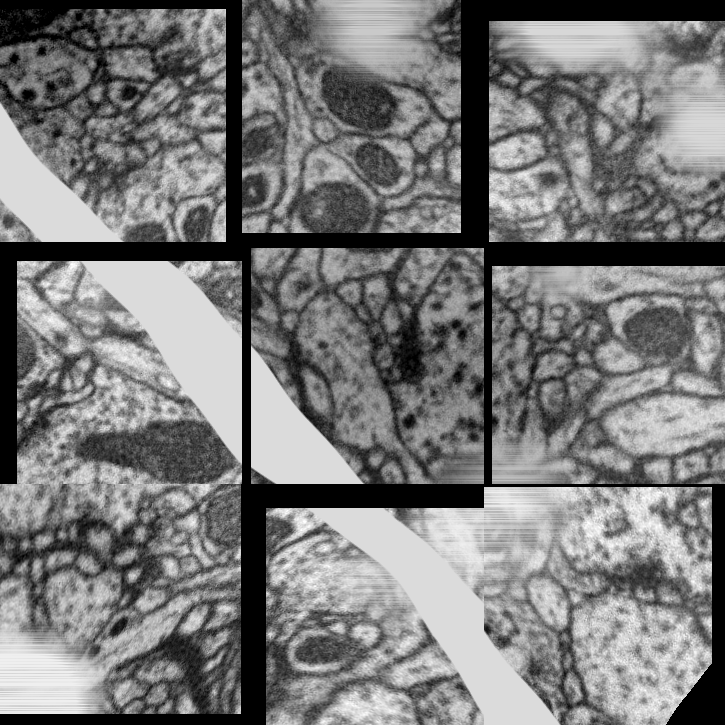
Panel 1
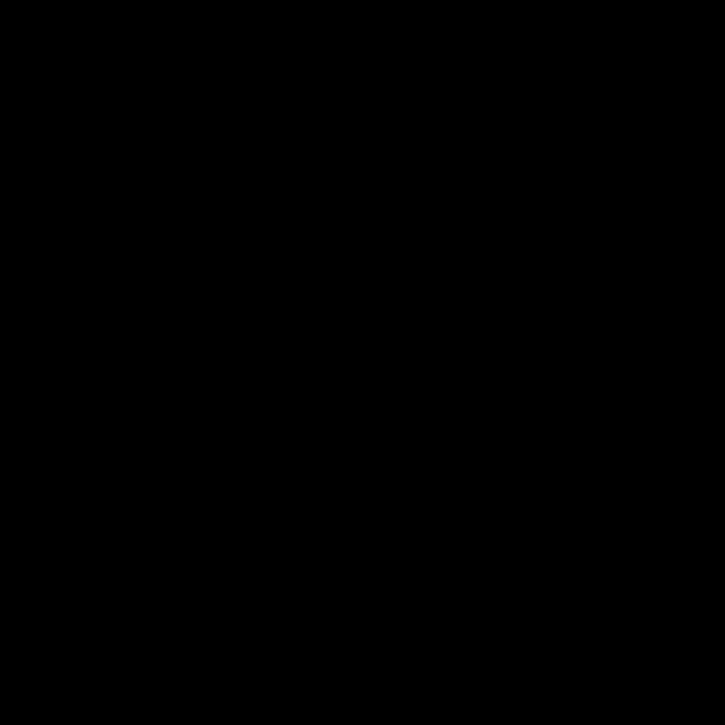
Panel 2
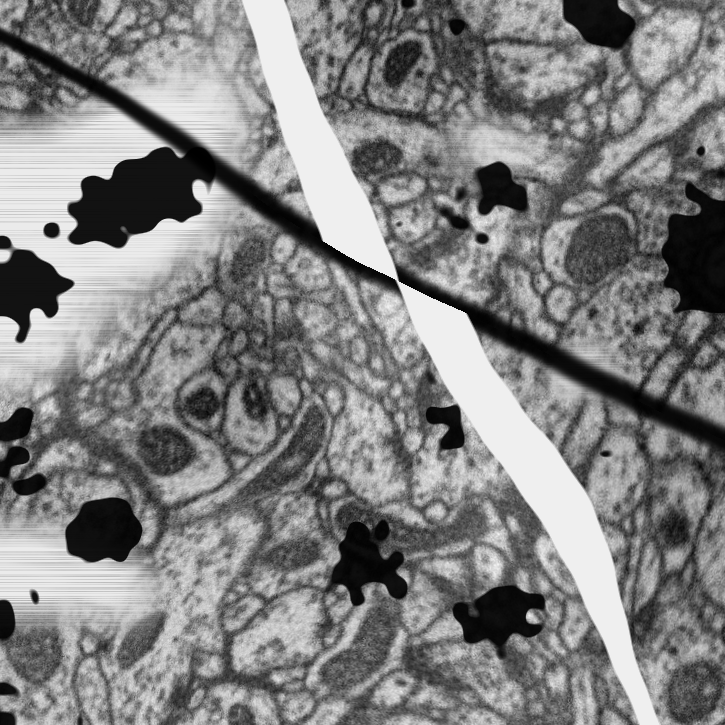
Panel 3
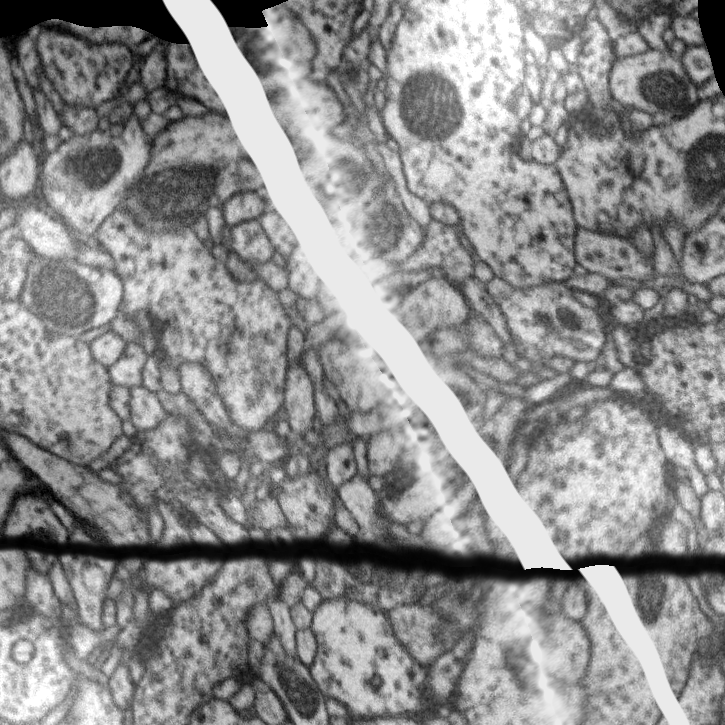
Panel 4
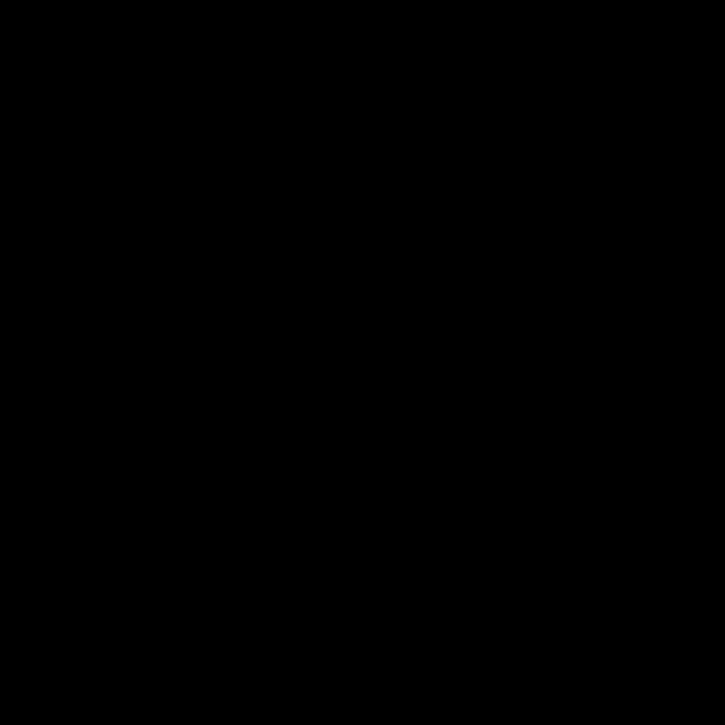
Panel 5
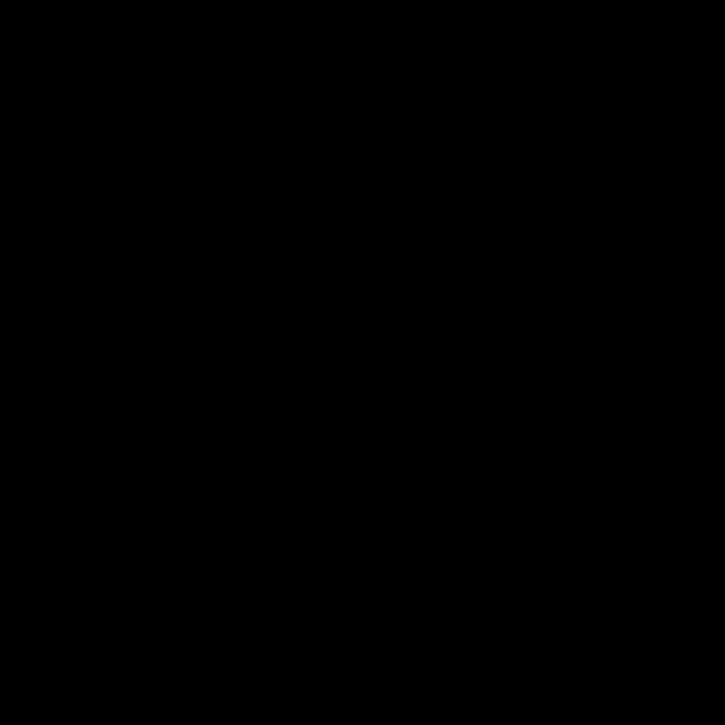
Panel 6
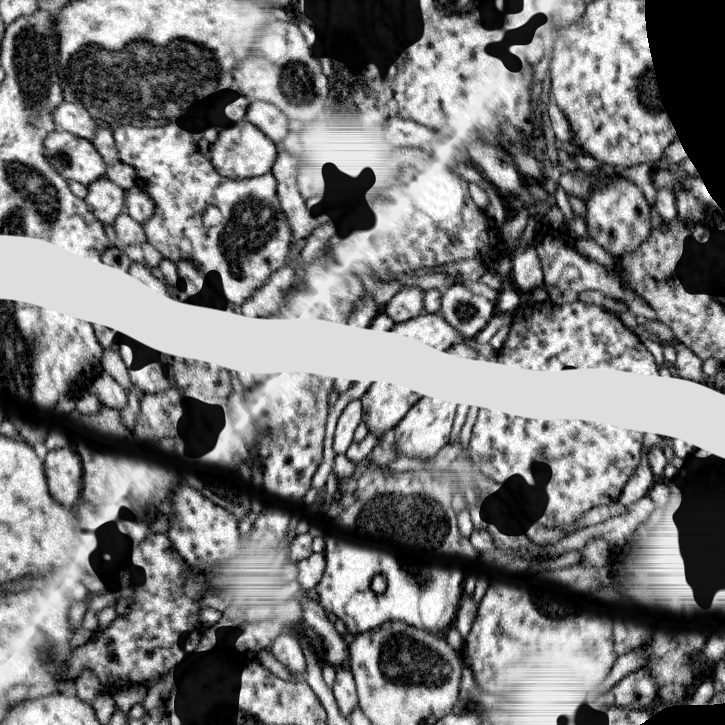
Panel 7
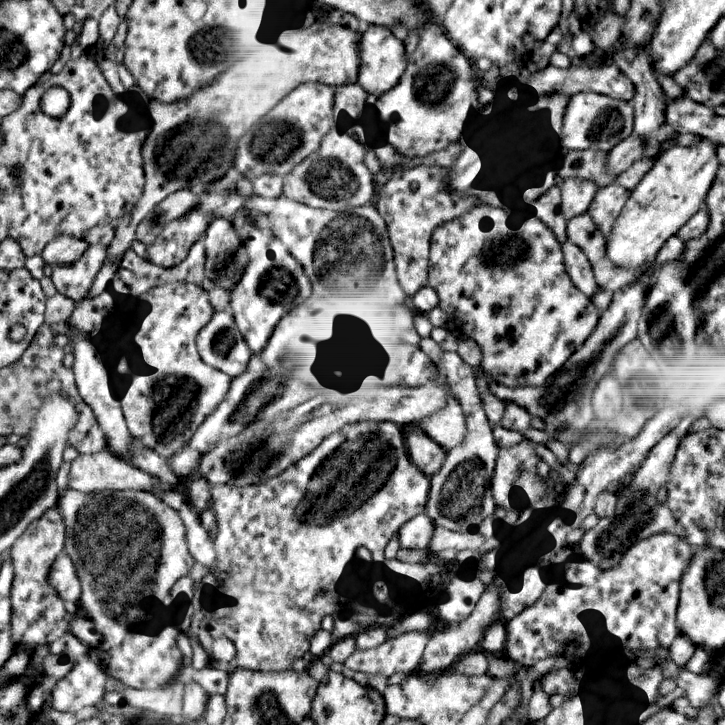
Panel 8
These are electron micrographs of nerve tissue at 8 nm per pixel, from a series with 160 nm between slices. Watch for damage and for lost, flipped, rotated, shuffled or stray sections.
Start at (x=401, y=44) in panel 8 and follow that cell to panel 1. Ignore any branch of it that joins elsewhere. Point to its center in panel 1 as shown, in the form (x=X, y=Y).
(x=522, y=148)

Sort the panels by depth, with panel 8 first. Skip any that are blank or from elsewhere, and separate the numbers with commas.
8, 1, 3, 4, 7

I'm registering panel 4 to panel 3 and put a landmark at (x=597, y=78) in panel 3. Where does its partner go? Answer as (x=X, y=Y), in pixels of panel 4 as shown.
(x=49, y=92)

